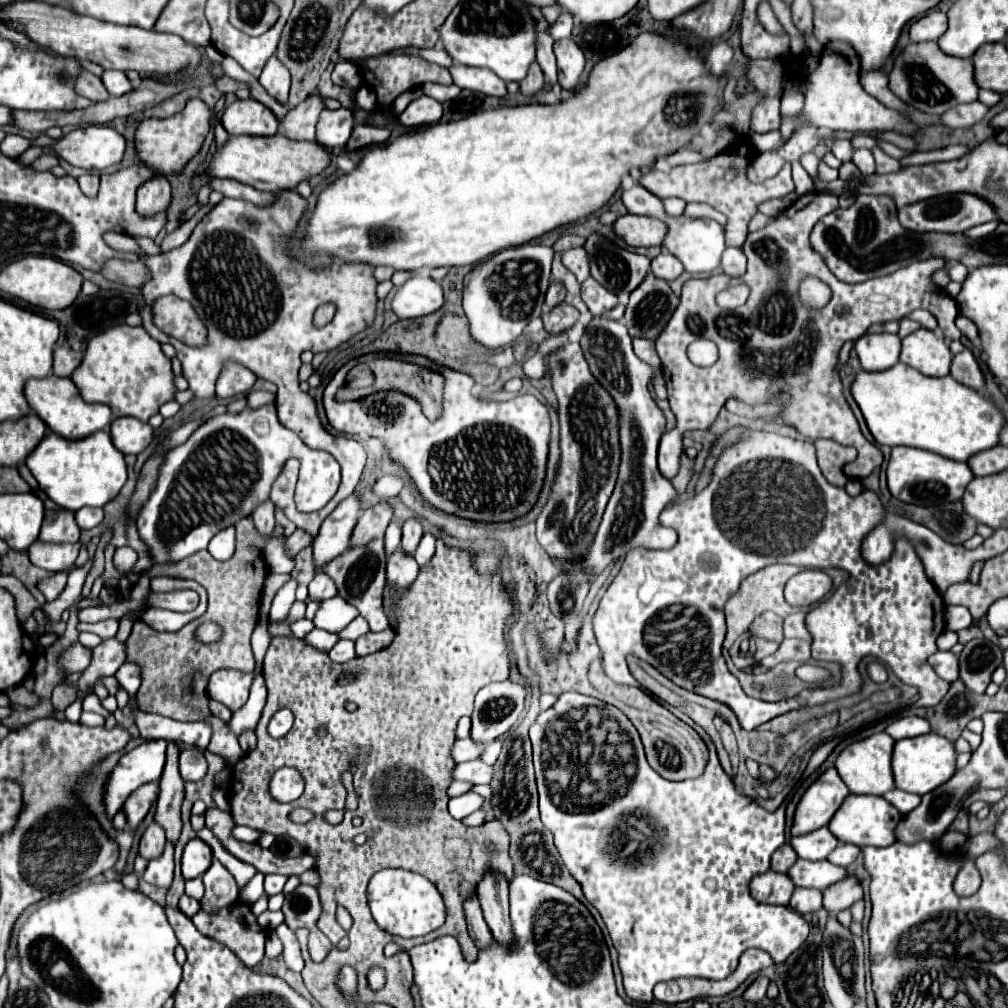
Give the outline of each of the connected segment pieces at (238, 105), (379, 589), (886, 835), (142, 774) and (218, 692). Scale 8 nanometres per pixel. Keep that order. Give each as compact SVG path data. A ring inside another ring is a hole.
M237 99L221 117L229 135L275 135L279 129L277 117L263 103L255 99Z
M375 539L367 543L365 547L347 549L343 555L335 557L323 571L335 581L339 595L357 607L359 615L367 619L371 631L385 631L389 627L385 611L383 611L383 589L385 589L385 551L383 551L383 539Z
M849 795L843 801L843 807L833 815L829 829L841 843L851 843L857 847L865 845L875 845L875 847L889 847L891 843L897 841L895 837L895 827L901 821L901 813L887 803L883 797L873 797L873 795Z
M163 739L145 741L119 759L103 791L103 803L109 819L113 819L117 811L121 811L125 799L137 787L161 779L165 765L165 745L167 743Z
M215 671L209 677L209 697L227 705L231 711L237 711L241 705L247 703L249 697L249 687L251 687L251 679L253 675L243 675L239 671Z

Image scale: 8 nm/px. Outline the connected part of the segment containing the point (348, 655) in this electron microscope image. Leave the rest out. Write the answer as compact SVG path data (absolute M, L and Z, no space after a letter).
M341 639L341 641L329 651L329 657L331 657L335 663L351 661L353 657L356 657L355 643L353 643L353 641L345 641L345 639Z

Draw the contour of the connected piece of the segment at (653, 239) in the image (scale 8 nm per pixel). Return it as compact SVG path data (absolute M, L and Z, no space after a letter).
M623 215L613 223L619 237L623 237L633 247L653 247L661 245L669 227L661 219L647 215Z

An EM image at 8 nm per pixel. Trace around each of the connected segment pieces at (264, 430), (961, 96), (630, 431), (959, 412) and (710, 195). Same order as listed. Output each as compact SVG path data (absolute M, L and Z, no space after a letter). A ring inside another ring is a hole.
M273 403L263 405L259 409L245 407L241 413L235 413L235 415L231 413L215 415L207 423L203 423L183 445L177 445L167 453L159 473L157 487L137 517L137 531L141 535L141 541L147 545L153 565L179 563L199 553L201 549L207 549L209 541L217 531L221 531L223 527L235 525L239 519L251 515L253 509L269 497L269 489L275 475L279 475L287 459L294 457L301 461L303 473L307 477L305 513L317 511L323 505L327 505L327 501L337 493L339 463L327 451L319 451L303 445L303 441L295 433L283 427L277 419L277 411Z
M935 41L911 43L901 55L897 55L891 71L891 91L913 105L915 109L929 115L943 115L961 103L973 103L979 97L979 85L975 83L971 59L961 59L947 55L939 49Z
M593 317L581 337L581 349L591 367L591 373L599 379L599 383L603 383L603 387L607 387L607 391L611 391L613 399L619 403L619 413L623 415L623 431L621 431L623 459L619 465L619 479L615 491L607 503L601 525L585 557L581 561L571 559L551 559L551 561L563 573L585 571L591 573L591 577L595 579L613 561L627 555L635 547L671 549L677 543L675 529L663 527L659 523L661 511L667 507L667 503L671 503L677 497L677 489L671 485L669 479L663 479L663 475L657 469L657 447L661 435L665 433L665 415L651 399L647 389L647 383L653 377L653 369L633 353L627 327L621 321ZM627 483L629 483L629 497L625 491Z
M897 363L895 367L891 367L887 371L879 371L879 373L861 371L851 385L851 393L867 421L871 435L875 437L875 441L879 445L919 447L919 449L927 449L931 453L939 453L953 461L969 461L969 457L999 445L999 435L1007 423L1005 415L997 407L997 403L993 399L985 397L983 393L955 381L951 375L927 377L905 363Z
M743 141L733 151L721 151L719 155L715 155L715 157L711 157L707 161L673 167L669 173L663 173L659 169L649 169L649 171L645 171L641 175L639 183L645 189L649 189L653 195L661 197L661 199L679 197L679 199L685 199L687 203L701 201L701 203L707 203L707 205L715 207L717 211L725 213L727 219L729 219L727 225L725 225L725 241L727 241L727 245L741 247L745 243L745 237L747 237L747 223L757 213L757 205L767 201L767 199L783 197L783 195L787 195L787 193L791 193L795 189L792 181L791 163L785 163L775 177L765 179L763 183L753 183L747 177L747 169L749 169L749 165L753 161L755 161L755 149L753 149L751 143ZM727 169L735 171L735 179L729 181L729 183L723 181L723 173Z

